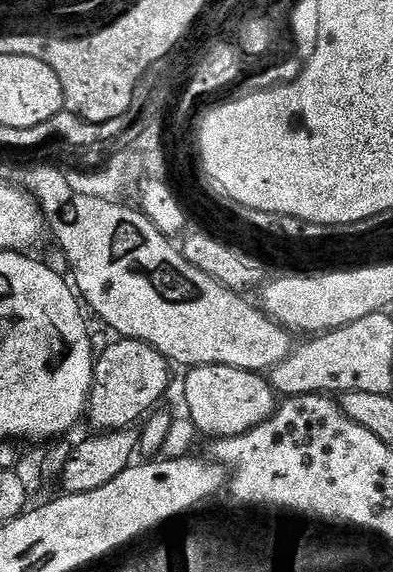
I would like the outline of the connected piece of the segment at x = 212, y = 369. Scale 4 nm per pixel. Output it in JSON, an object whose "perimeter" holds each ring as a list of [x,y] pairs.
{"perimeter":[[[224,365],[191,367],[185,374],[184,398],[191,425],[206,436],[234,437],[266,422],[278,407],[278,396],[259,373]]]}

